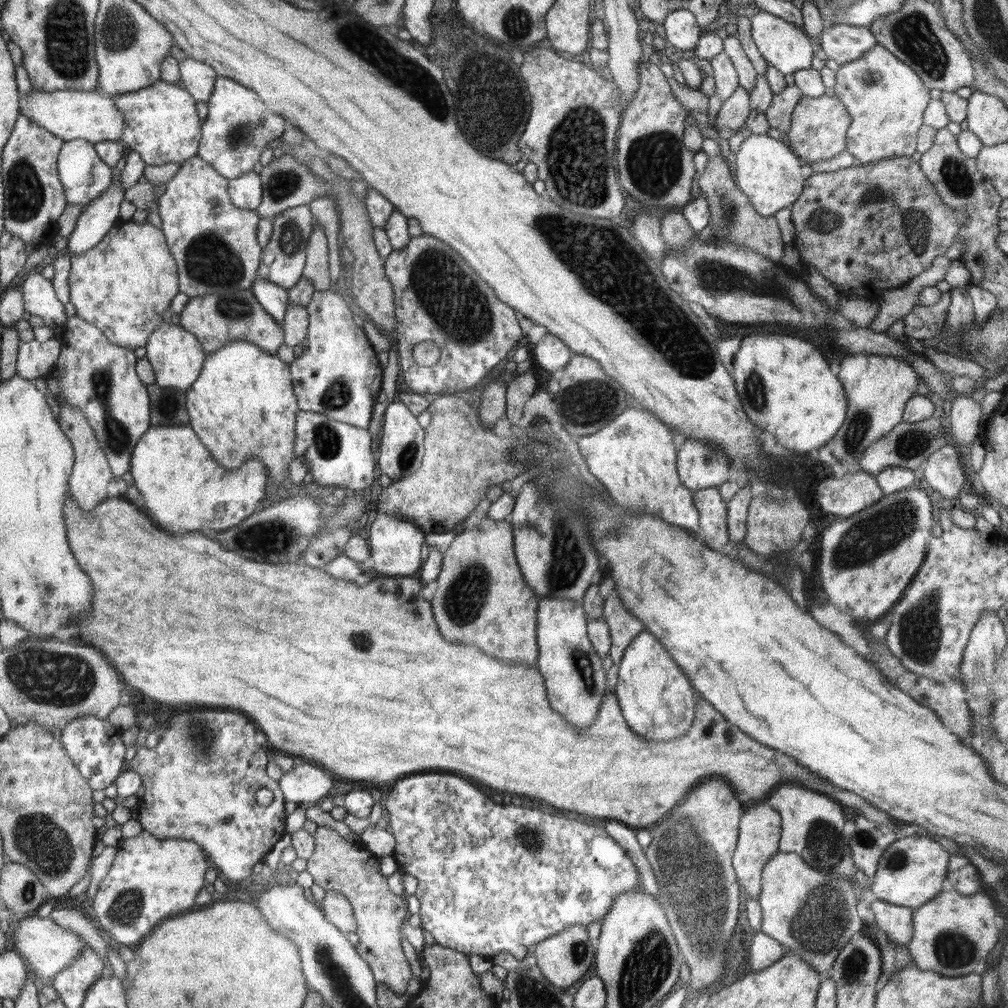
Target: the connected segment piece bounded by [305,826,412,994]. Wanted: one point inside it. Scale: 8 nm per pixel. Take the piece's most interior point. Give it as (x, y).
(336, 864)

